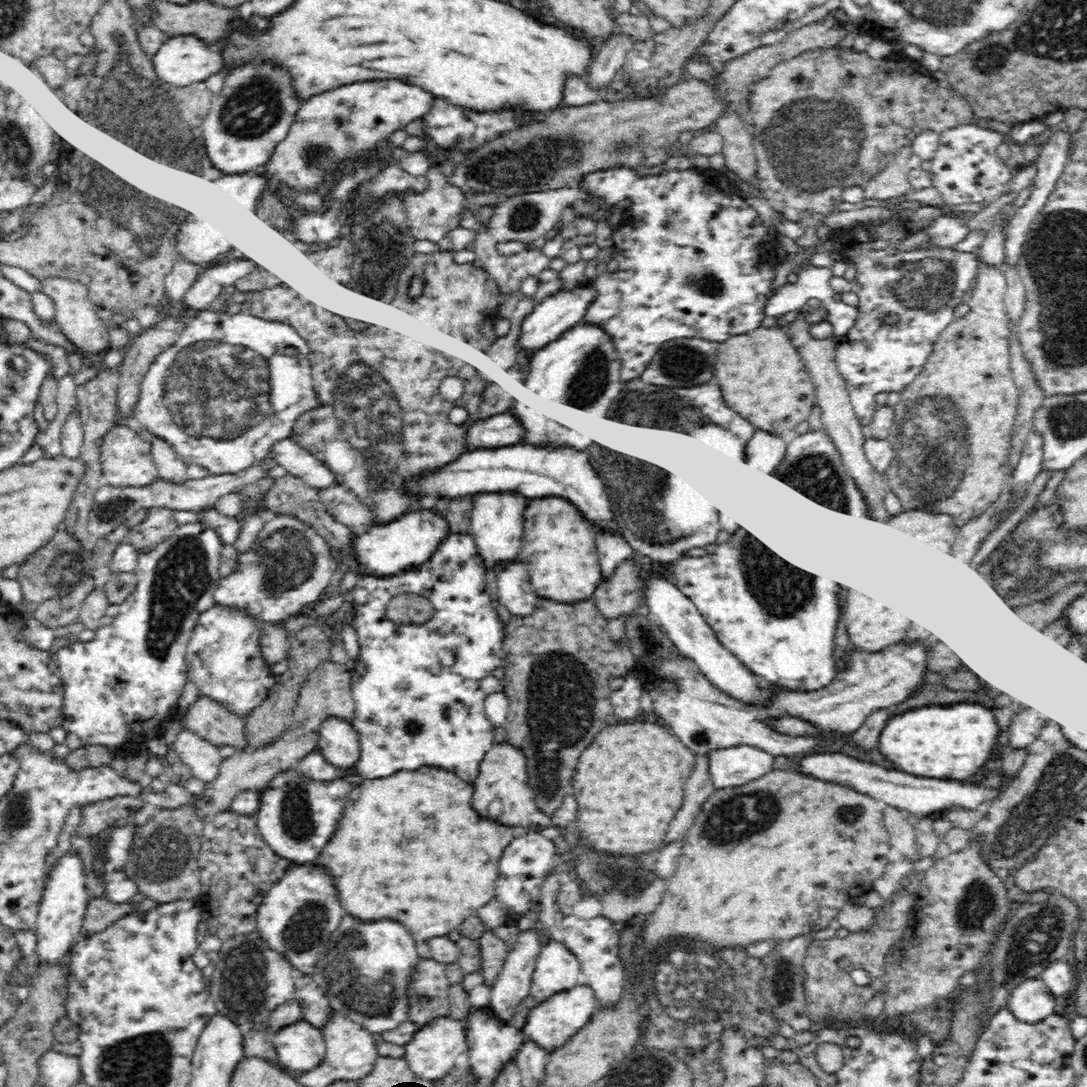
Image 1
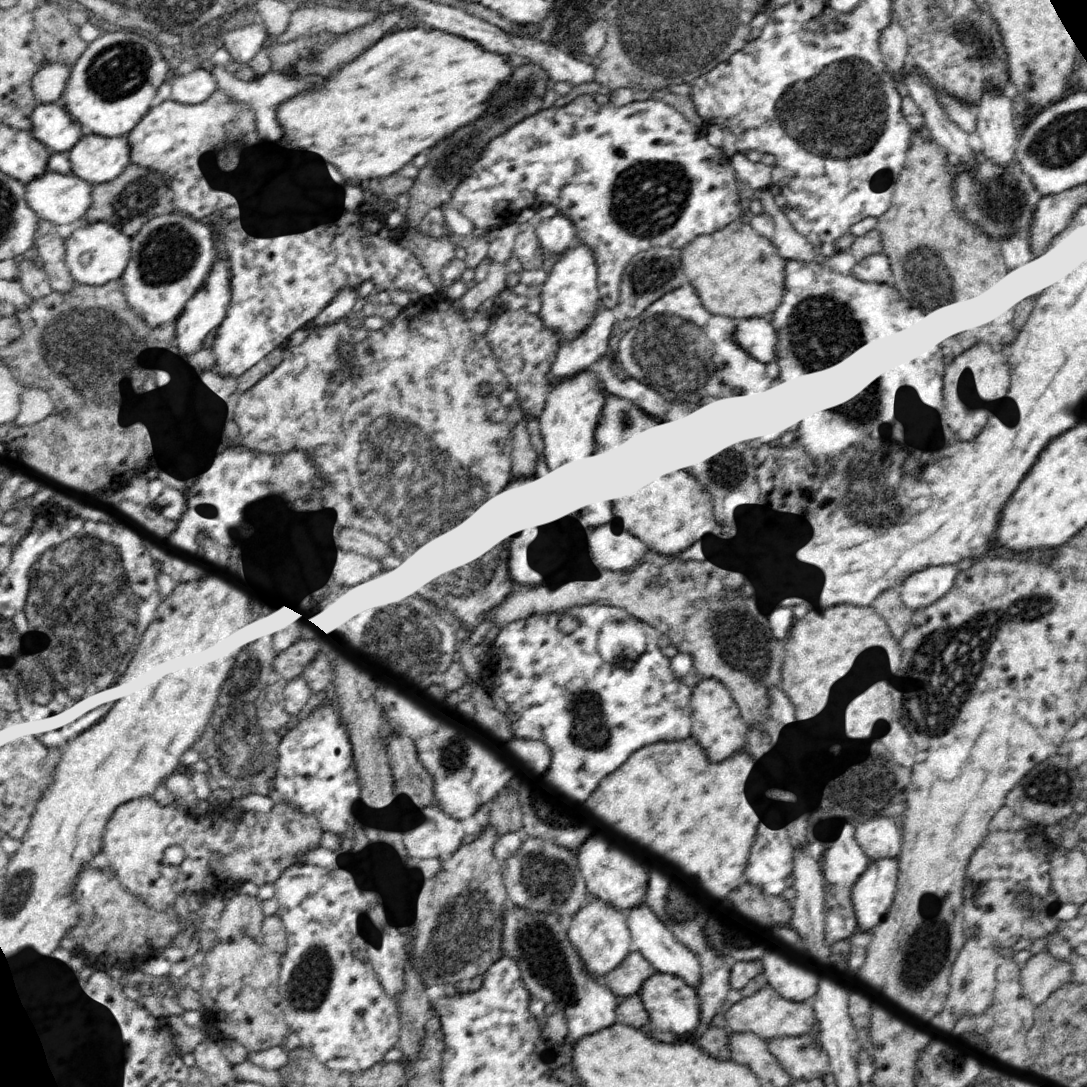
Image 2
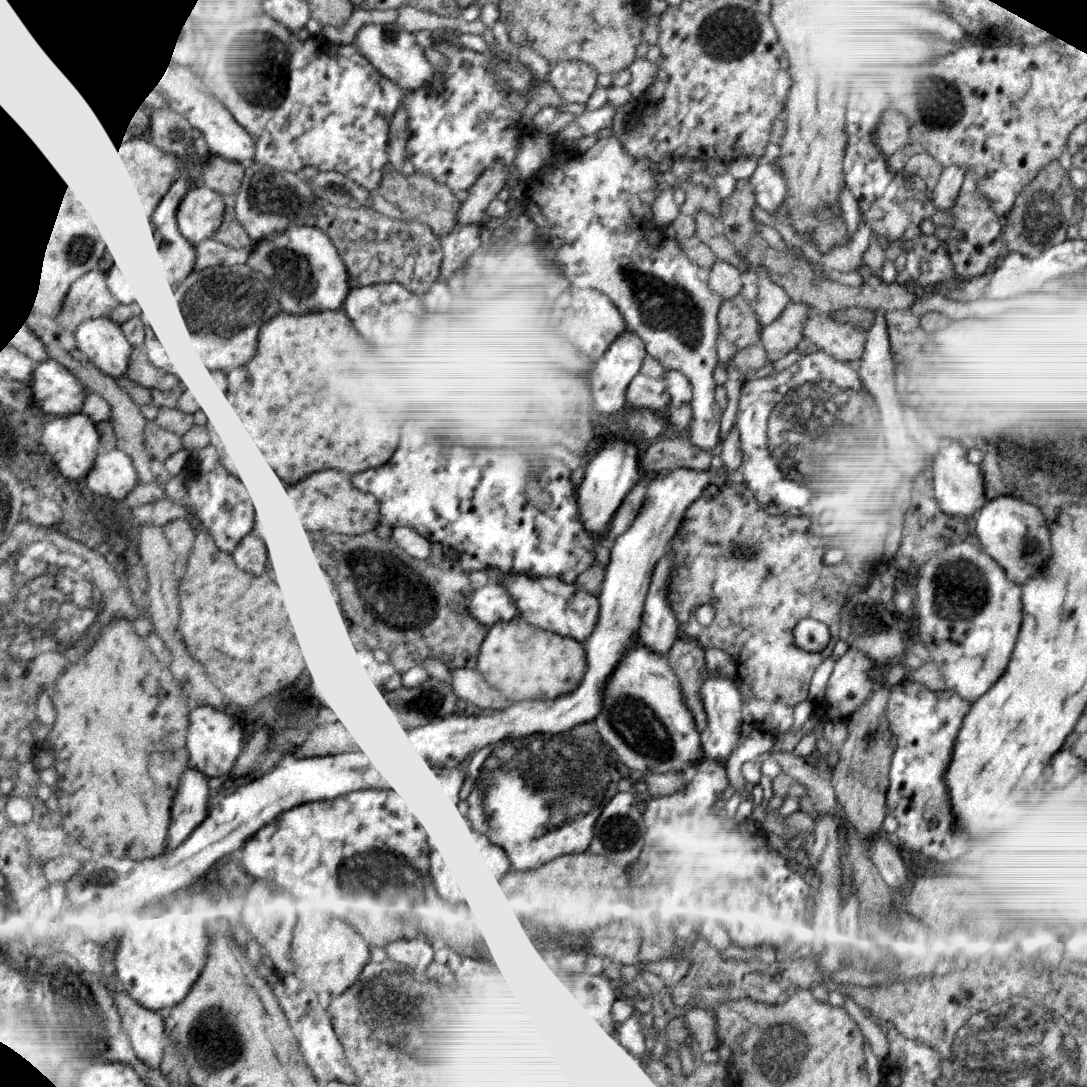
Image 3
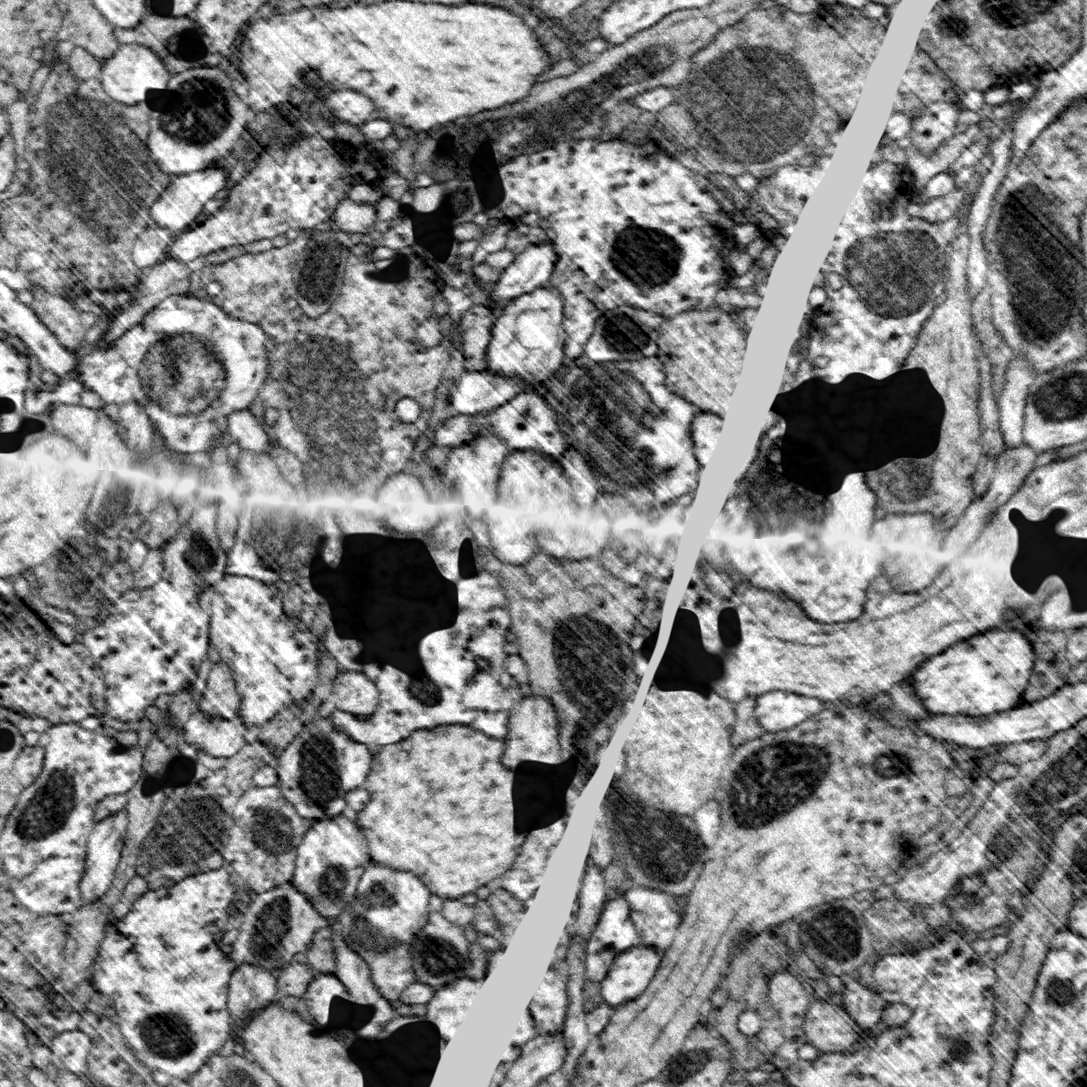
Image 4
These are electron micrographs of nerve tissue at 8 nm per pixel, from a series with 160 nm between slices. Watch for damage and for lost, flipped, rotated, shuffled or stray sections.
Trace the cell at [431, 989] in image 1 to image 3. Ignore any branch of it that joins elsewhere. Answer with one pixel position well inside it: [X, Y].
[147, 377]

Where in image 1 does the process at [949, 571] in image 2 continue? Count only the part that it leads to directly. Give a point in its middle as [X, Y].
[734, 767]

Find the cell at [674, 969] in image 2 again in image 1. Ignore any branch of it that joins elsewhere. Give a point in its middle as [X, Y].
[351, 1055]

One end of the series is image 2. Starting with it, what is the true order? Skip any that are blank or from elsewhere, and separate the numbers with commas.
2, 4, 1, 3

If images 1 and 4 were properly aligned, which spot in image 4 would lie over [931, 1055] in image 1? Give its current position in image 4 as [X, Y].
[995, 990]

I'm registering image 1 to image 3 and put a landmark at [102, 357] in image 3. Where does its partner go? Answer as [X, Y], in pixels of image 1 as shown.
[449, 1044]

